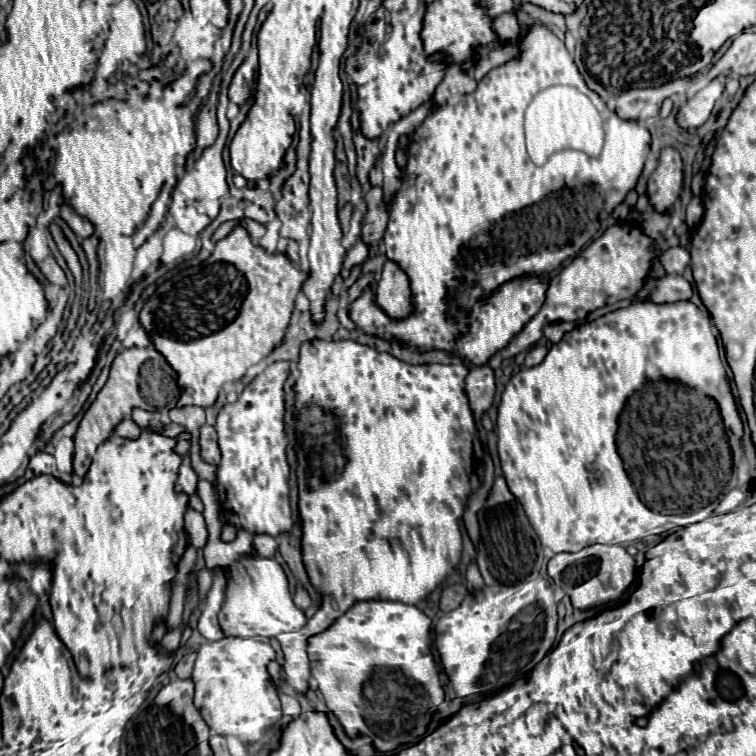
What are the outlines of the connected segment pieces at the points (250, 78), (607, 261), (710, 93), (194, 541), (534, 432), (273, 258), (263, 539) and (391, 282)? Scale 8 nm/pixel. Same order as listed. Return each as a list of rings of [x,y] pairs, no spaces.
[[[255,49],[249,55],[249,59],[245,59],[245,63],[237,69],[231,87],[229,87],[229,99],[235,105],[245,105],[251,97],[251,89],[255,83],[255,67],[257,67],[257,57],[255,57]]]
[[[631,225],[609,227],[599,239],[595,239],[589,247],[585,247],[567,267],[563,267],[561,273],[551,277],[547,299],[541,311],[523,327],[523,331],[501,353],[490,359],[488,365],[492,369],[500,368],[505,357],[513,357],[533,347],[543,337],[545,323],[585,321],[589,313],[605,305],[609,307],[623,299],[631,299],[645,283],[651,269],[651,259],[659,255],[659,251],[651,251],[651,245],[653,241],[639,227],[631,227]]]
[[[717,77],[713,79],[705,89],[697,91],[677,113],[677,123],[685,129],[691,129],[691,127],[699,127],[703,125],[709,115],[711,115],[711,109],[715,105],[715,101],[719,99],[719,95],[723,93],[725,89],[725,77]]]
[[[187,507],[187,511],[185,511],[185,531],[189,537],[189,545],[193,545],[195,549],[199,549],[207,543],[207,537],[209,537],[207,523],[205,523],[203,515],[191,507]]]
[[[691,301],[663,305],[631,303],[629,307],[615,309],[591,323],[579,325],[549,349],[543,363],[521,369],[511,377],[509,385],[505,385],[495,422],[501,469],[505,479],[509,479],[511,493],[519,499],[531,519],[543,547],[549,547],[553,553],[575,553],[595,543],[631,543],[647,535],[671,531],[673,527],[687,527],[713,513],[715,507],[709,505],[719,497],[701,495],[679,495],[677,515],[649,511],[635,495],[631,481],[623,471],[623,461],[615,451],[619,411],[623,411],[623,403],[651,379],[687,379],[687,387],[695,387],[695,391],[703,391],[717,401],[727,435],[743,435],[743,423],[731,395],[725,367],[719,359],[709,319],[695,309]]]
[[[235,227],[225,239],[215,243],[215,251],[205,263],[201,263],[199,269],[179,277],[173,275],[159,285],[155,295],[141,309],[139,319],[151,335],[155,349],[165,355],[179,375],[177,383],[181,387],[181,397],[177,407],[211,407],[225,383],[239,381],[247,367],[271,355],[285,339],[285,331],[295,309],[295,297],[307,277],[309,275],[297,269],[287,255],[267,253],[263,247],[251,241],[243,227]]]
[[[255,535],[253,537],[255,553],[261,557],[273,557],[277,551],[277,541],[271,535]]]
[[[387,261],[381,273],[381,279],[375,287],[377,305],[389,315],[391,319],[407,319],[413,311],[411,305],[411,289],[407,275],[399,269],[397,263]]]

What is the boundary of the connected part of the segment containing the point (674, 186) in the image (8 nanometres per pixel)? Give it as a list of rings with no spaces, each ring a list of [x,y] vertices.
[[[667,147],[661,151],[659,165],[647,183],[649,205],[657,213],[669,213],[675,201],[679,199],[681,187],[683,187],[681,155],[673,147]]]

